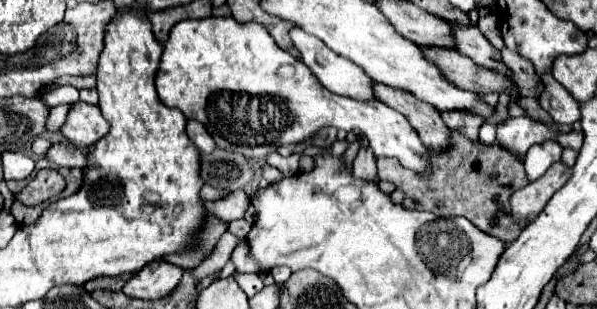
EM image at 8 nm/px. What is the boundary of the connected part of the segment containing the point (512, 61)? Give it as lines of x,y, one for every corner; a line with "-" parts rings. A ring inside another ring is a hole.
503,48
503,62
505,62
511,70
515,70
515,80
517,80
517,86
519,86
519,90
521,90
523,96
529,96
529,98
539,98
539,96
541,96
545,84
543,84
543,80
537,76
533,64
531,64
527,58
523,58
521,54
517,56
517,54
515,54
513,50
509,50
509,48

